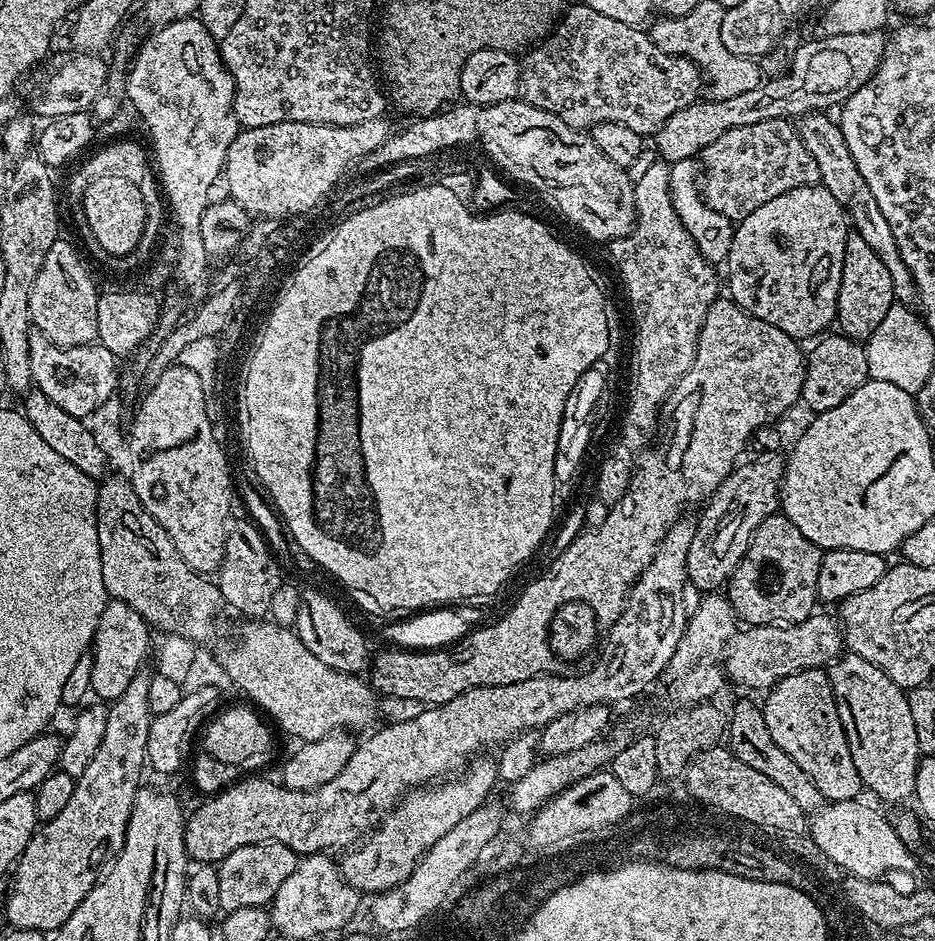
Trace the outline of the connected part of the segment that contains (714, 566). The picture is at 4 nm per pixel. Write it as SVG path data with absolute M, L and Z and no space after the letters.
M768 458L756 468L753 474L752 489L748 492L748 476L741 470L733 471L727 480L721 482L719 488L712 493L703 505L704 513L695 521L693 541L686 554L685 570L687 583L692 584L704 594L725 583L738 566L742 554L746 554L752 531L768 516L777 515L780 508L778 495L778 464L775 459Z

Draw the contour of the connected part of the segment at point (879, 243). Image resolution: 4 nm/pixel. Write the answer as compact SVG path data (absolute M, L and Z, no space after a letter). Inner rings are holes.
M820 110L805 115L802 120L804 125L799 125L798 128L800 140L806 146L806 150L810 150L810 158L814 158L818 166L820 184L826 190L830 190L834 198L838 198L855 235L861 236L866 246L870 246L870 250L874 250L874 254L882 258L882 266L886 266L886 271L890 274L893 297L899 303L911 305L917 299L916 283L908 266L902 262L902 256L898 254L898 244L894 242L894 234L890 234L890 222L886 222L886 217L882 215L878 202L874 202L874 194L870 194L870 186L866 186L866 178L858 174L856 163L846 146L846 138L842 134L839 123L833 117L831 120L830 117L824 115L828 114Z

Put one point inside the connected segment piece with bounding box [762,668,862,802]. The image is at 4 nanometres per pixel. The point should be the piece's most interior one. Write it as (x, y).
(801, 711)

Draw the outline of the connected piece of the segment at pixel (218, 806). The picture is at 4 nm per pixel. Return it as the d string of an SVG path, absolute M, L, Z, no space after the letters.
M340 772L316 788L300 791L287 788L280 782L271 784L268 780L241 778L224 791L203 799L206 801L189 813L184 832L188 857L194 862L219 862L242 846L267 840L278 842L297 854L323 853L332 850L330 848L347 849L374 824L373 820L364 820L352 808L356 782L358 778L348 778Z

